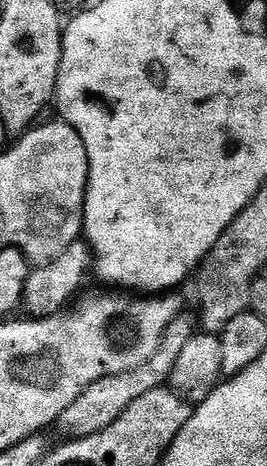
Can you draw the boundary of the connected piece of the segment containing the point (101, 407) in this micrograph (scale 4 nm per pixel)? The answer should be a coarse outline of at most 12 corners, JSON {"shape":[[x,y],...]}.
{"shape":[[196,318],[167,324],[143,366],[85,387],[57,422],[64,438],[97,435],[141,395],[170,382]]}

